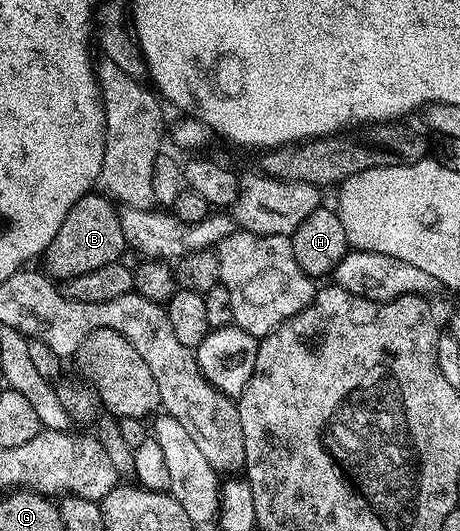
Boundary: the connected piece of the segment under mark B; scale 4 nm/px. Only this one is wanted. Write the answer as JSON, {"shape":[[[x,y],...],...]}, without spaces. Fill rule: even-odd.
{"shape":[[[93,191],[78,199],[78,203],[70,207],[66,219],[62,219],[58,235],[50,239],[50,247],[44,252],[42,269],[49,278],[63,283],[75,277],[82,279],[86,271],[98,271],[98,267],[106,267],[106,263],[119,261],[125,256],[123,253],[126,253],[126,246],[117,206],[103,192]]]}

